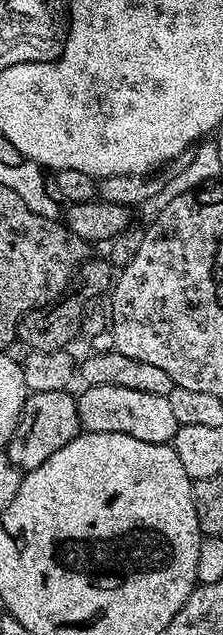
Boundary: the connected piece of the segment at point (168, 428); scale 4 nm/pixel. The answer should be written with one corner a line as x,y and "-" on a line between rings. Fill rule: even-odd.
87,385
77,395
79,426
84,432
125,433
137,441
170,444
175,438
179,422
173,417
166,395
137,393
137,389
121,389
117,385

